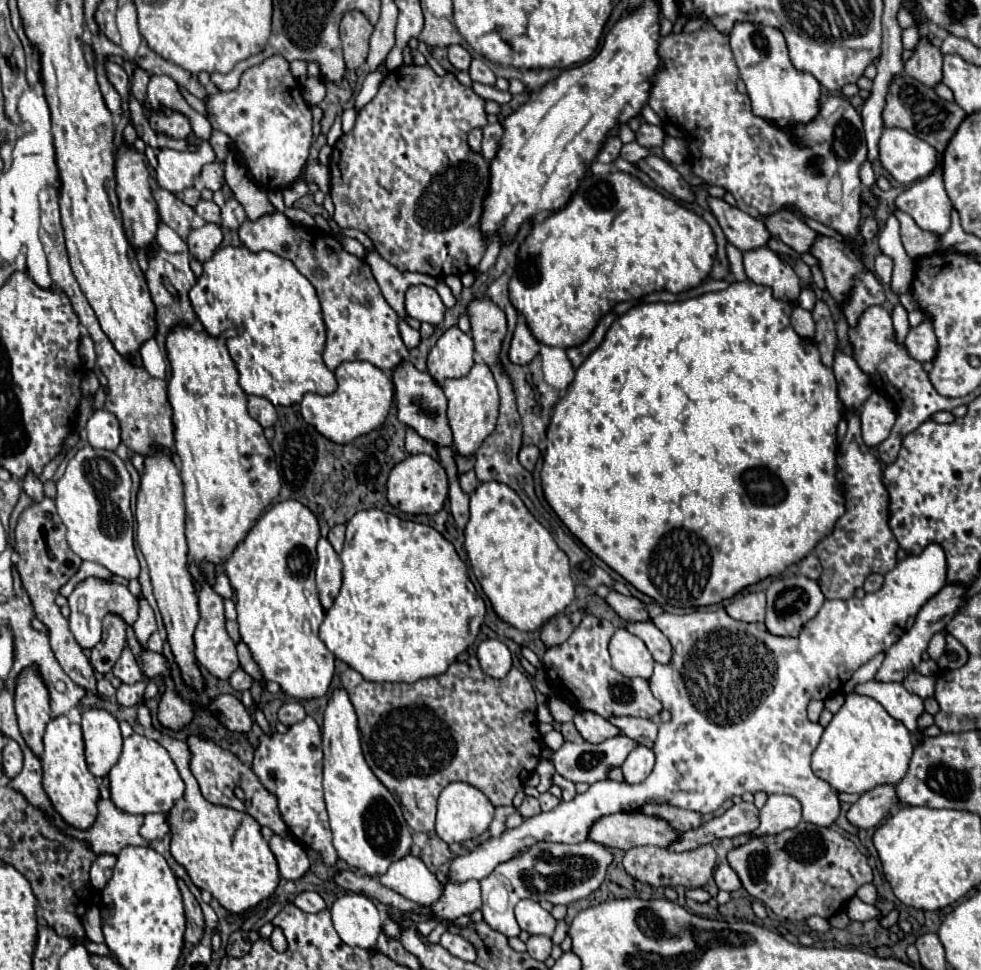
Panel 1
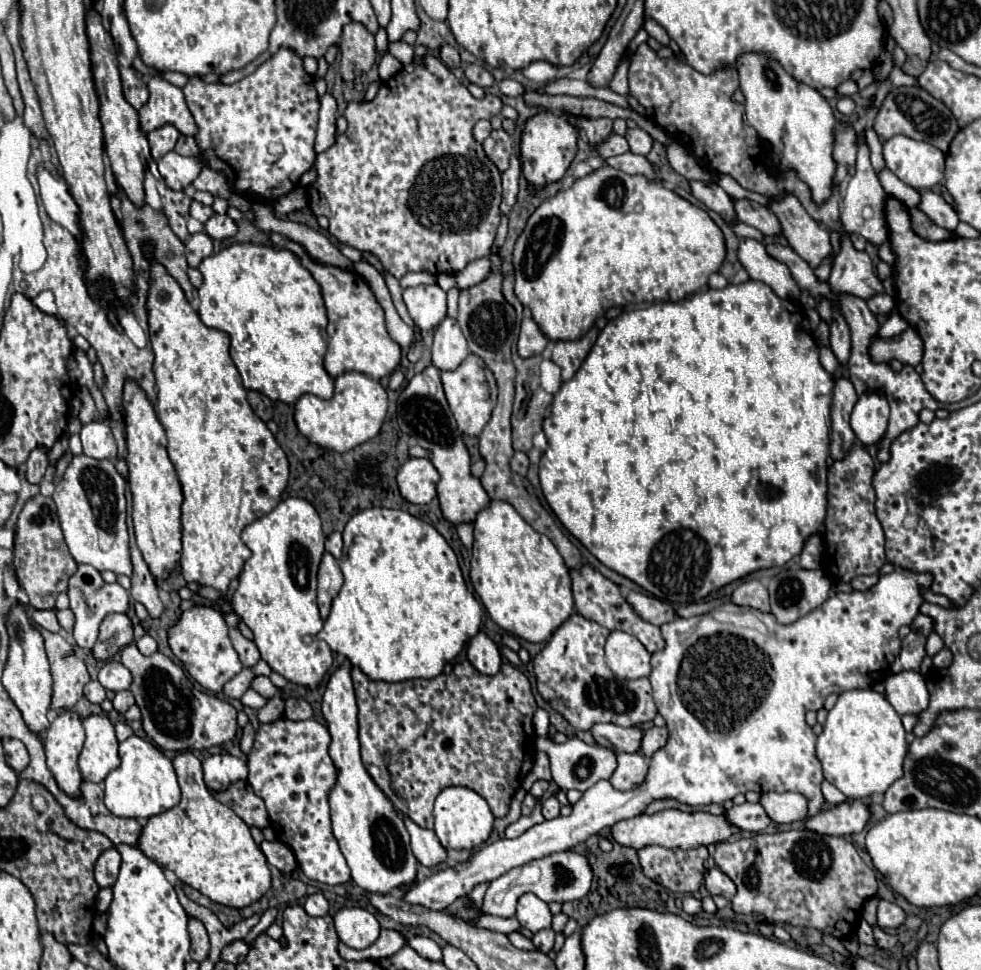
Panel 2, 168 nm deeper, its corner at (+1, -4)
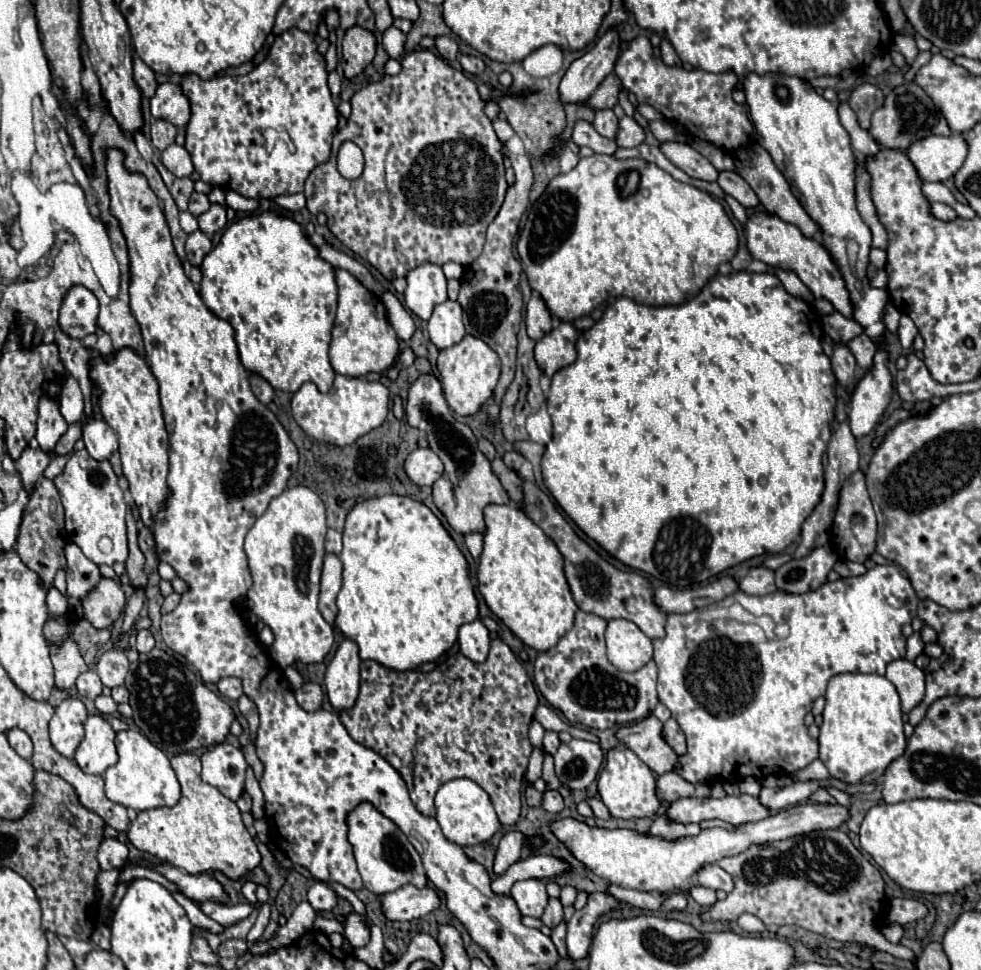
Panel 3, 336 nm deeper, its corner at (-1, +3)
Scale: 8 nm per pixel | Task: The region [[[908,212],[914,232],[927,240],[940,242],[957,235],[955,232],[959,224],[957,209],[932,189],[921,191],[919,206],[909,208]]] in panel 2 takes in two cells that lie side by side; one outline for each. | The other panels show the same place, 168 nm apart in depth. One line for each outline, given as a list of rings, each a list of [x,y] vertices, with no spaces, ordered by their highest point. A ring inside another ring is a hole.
[[[932,189],[921,191],[921,199],[917,208],[922,210],[922,213],[926,214],[927,217],[930,217],[931,222],[951,230],[952,237],[956,237],[955,231],[959,224],[957,209],[949,202],[946,202],[941,194],[933,192]]]
[[[909,208],[908,212],[911,216],[912,229],[916,234],[932,240],[934,242],[940,242],[941,240],[949,240],[952,237],[951,230],[937,226],[935,222],[930,221],[930,217],[922,213],[919,208]]]

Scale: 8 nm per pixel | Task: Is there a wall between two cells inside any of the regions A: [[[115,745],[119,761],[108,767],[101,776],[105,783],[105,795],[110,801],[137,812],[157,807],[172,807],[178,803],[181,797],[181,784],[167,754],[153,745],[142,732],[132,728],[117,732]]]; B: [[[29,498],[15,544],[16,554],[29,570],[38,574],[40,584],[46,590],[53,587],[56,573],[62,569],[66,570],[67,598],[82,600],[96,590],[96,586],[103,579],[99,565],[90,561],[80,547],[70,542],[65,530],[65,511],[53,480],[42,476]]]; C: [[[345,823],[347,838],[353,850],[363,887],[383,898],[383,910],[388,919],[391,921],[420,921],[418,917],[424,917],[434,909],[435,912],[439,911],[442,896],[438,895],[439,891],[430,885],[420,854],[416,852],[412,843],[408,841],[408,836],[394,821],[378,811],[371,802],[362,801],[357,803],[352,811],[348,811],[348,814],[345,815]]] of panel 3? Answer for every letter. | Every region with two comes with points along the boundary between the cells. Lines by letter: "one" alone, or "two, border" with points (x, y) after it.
A: one
B: two, border (69, 541), (64, 550), (66, 569)
C: two, border (429, 884), (404, 884), (382, 897)

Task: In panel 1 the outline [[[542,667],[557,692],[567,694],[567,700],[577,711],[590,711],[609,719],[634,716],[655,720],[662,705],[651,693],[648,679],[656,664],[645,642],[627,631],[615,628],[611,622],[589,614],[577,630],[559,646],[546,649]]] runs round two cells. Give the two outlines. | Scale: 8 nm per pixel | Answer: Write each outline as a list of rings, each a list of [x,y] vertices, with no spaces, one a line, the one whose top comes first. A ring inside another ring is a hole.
[[[589,614],[577,630],[559,646],[546,649],[542,667],[557,692],[567,694],[567,700],[577,711],[590,711],[609,719],[615,716],[634,716],[655,720],[662,705],[651,693],[648,680],[627,678],[613,668],[608,644],[616,628],[611,622]]]
[[[619,627],[613,633],[608,649],[613,668],[627,676],[627,678],[651,679],[656,664],[645,642],[627,631],[626,627]]]

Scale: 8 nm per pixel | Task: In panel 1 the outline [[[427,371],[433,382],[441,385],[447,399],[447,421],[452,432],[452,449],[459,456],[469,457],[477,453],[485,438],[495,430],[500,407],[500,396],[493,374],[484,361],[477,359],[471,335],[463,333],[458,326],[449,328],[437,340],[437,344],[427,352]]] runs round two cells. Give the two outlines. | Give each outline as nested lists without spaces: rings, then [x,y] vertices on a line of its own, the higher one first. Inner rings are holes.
[[[458,326],[449,328],[437,340],[437,344],[427,352],[427,371],[433,382],[441,385],[445,380],[452,378],[463,378],[467,376],[471,367],[476,363],[476,353],[471,335],[463,333]]]
[[[477,359],[467,376],[447,379],[441,387],[448,402],[446,415],[452,432],[452,449],[462,457],[474,456],[496,427],[500,407],[496,380],[489,366]]]

